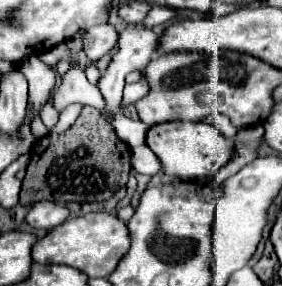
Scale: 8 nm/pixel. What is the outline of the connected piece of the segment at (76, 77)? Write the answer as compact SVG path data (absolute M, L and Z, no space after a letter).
M71 65L71 69L61 77L61 83L53 93L53 103L59 111L63 111L69 103L91 105L107 117L105 101L103 101L99 89L87 81L85 73L77 65Z

